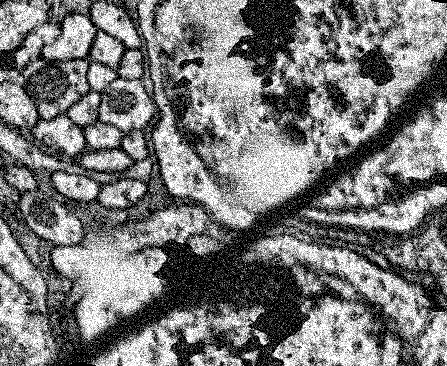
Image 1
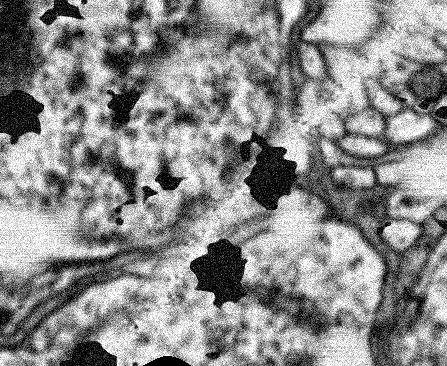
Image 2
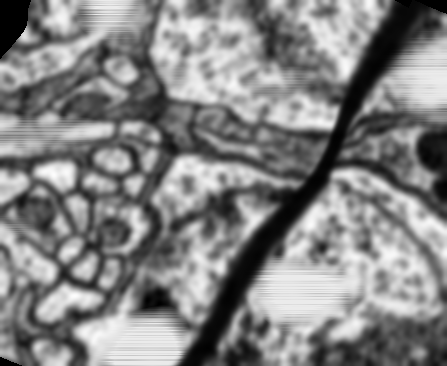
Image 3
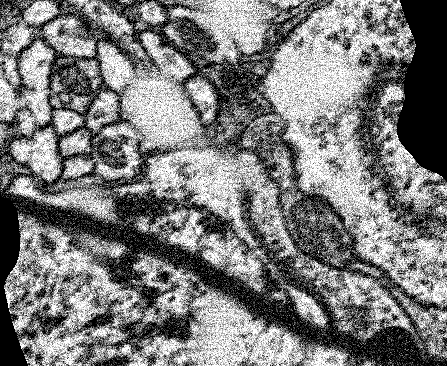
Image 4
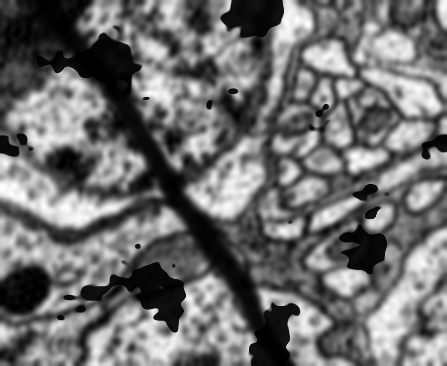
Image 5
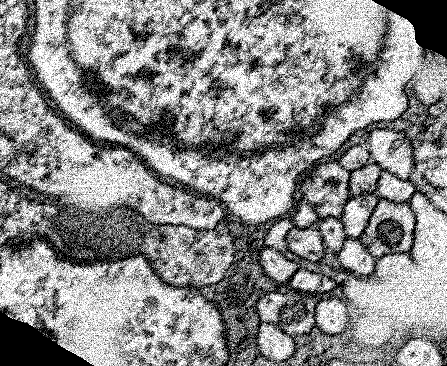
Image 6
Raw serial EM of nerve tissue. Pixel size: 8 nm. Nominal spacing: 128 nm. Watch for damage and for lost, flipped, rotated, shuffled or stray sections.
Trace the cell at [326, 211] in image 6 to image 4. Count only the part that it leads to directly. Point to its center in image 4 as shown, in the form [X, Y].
[115, 153]

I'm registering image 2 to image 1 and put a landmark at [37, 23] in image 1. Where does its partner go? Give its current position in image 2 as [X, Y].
[442, 17]

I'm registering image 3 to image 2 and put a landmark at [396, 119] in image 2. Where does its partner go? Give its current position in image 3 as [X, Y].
[62, 192]

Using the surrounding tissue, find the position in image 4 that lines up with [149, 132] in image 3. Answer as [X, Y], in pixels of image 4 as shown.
[198, 107]

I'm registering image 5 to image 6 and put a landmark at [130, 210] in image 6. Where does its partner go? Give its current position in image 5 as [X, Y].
[182, 242]

